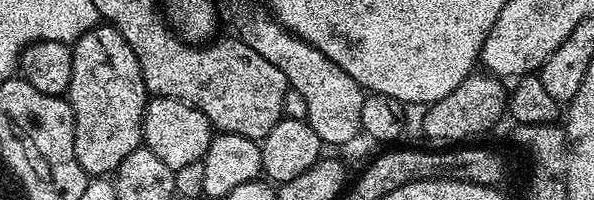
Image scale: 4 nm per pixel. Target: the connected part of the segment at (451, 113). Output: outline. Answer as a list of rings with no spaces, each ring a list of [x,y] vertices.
[[[483,70],[472,71],[470,76],[467,76],[461,82],[461,86],[457,86],[457,90],[453,90],[453,94],[445,94],[445,98],[441,98],[436,104],[430,105],[426,109],[427,112],[423,116],[423,132],[431,140],[440,140],[443,146],[451,146],[456,142],[467,142],[470,136],[475,136],[478,132],[483,132],[486,128],[491,128],[499,120],[499,115],[504,115],[505,109],[509,104],[509,92],[505,87],[504,81],[498,76],[492,76]]]

